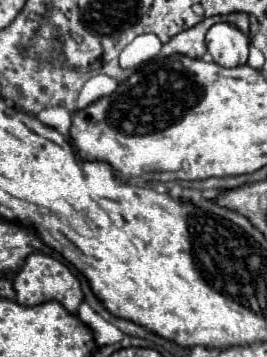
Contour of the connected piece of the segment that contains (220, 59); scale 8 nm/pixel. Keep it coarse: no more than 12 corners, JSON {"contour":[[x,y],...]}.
{"contour":[[214,24],[206,46],[220,66],[242,66],[250,40],[230,24]]}

